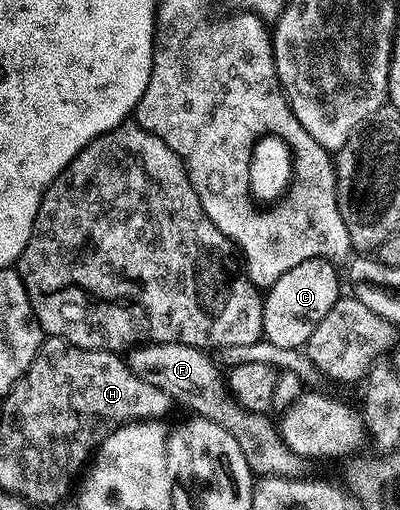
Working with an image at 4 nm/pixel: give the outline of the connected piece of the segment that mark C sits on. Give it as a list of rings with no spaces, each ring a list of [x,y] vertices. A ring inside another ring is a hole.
[[[312,258],[303,260],[303,264],[295,264],[295,268],[291,268],[291,272],[283,272],[283,276],[279,276],[279,280],[275,280],[275,284],[263,294],[261,328],[264,341],[275,344],[278,348],[301,350],[308,342],[311,332],[315,332],[319,320],[323,320],[323,316],[327,316],[327,312],[331,312],[331,308],[336,304],[338,298],[342,297],[343,290],[341,290],[340,280],[337,279],[337,270],[338,267],[332,262],[322,258]]]

